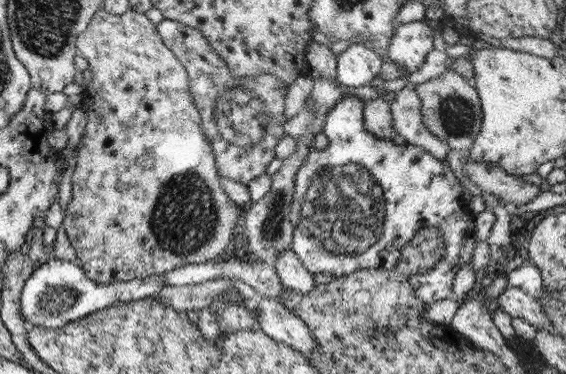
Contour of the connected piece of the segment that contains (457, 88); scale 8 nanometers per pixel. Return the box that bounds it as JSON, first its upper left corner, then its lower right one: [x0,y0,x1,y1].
[414,69,482,153]

